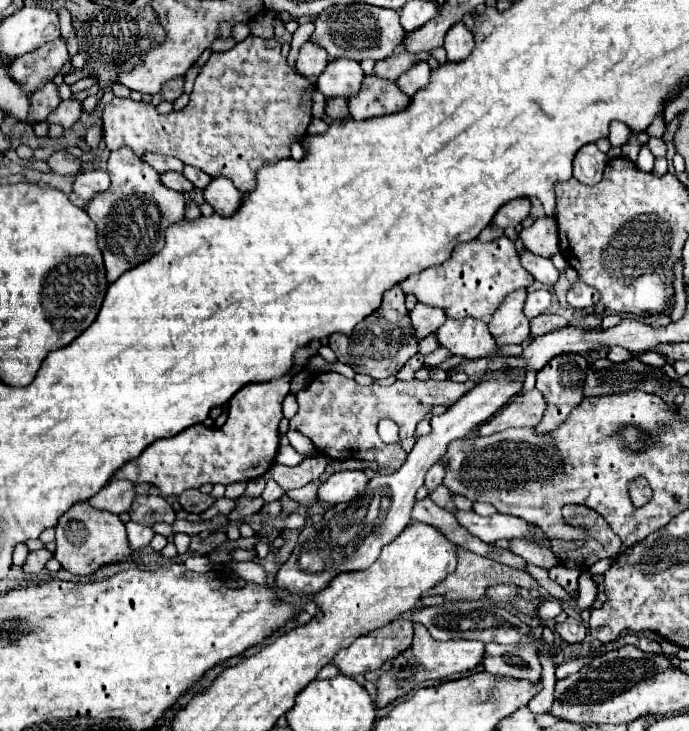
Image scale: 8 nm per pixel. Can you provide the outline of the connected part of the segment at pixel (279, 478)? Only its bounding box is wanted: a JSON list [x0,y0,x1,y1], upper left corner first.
[271,458,327,490]

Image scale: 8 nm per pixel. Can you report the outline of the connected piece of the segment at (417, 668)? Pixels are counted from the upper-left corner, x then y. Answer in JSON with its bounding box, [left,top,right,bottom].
[373,624,483,708]

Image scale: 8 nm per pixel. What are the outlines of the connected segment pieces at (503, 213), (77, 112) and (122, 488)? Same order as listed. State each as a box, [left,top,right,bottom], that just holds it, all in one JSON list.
[[493,198,531,228],[47,100,81,128],[89,480,135,514]]

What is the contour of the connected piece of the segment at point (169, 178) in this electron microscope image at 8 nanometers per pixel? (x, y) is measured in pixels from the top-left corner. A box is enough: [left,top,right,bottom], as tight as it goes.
[161,170,193,194]

